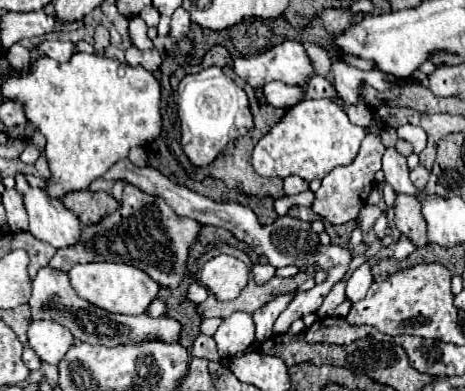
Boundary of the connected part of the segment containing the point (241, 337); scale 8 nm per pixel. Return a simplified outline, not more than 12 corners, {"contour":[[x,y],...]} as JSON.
{"contour":[[234,312],[216,330],[220,358],[254,342],[254,322]]}

